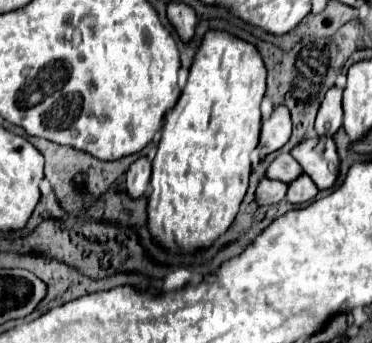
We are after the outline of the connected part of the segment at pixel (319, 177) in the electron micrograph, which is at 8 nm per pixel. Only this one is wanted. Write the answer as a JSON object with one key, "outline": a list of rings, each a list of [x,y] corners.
{"outline":[[[309,138],[291,150],[293,158],[301,164],[307,176],[317,184],[319,190],[327,190],[337,182],[339,154],[333,138]]]}

